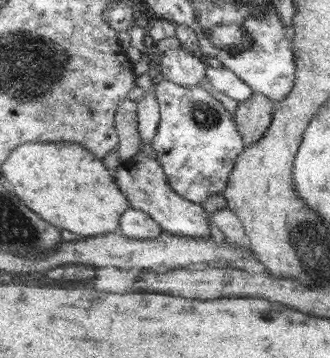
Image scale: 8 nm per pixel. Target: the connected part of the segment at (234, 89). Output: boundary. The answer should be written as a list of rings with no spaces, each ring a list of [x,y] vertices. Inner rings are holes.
[[[208,65],[207,80],[216,91],[229,96],[238,103],[248,100],[255,93],[247,82],[244,82],[233,70],[224,66],[214,68]]]

